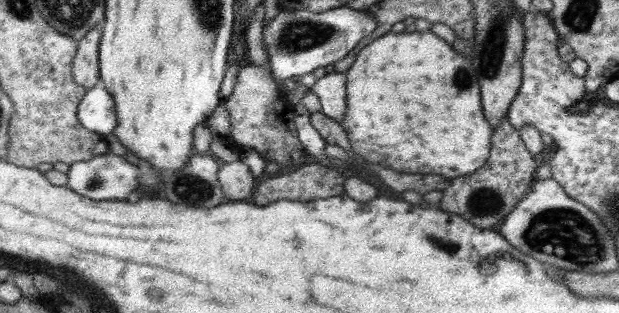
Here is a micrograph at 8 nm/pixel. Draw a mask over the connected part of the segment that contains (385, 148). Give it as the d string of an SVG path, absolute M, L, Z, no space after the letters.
M429 31L390 32L369 42L345 72L346 110L340 126L352 147L352 163L362 165L356 156L368 162L420 174L442 174L446 178L466 176L485 166L490 156L494 132L486 122L480 104L480 86L472 64L458 56L448 42Z

